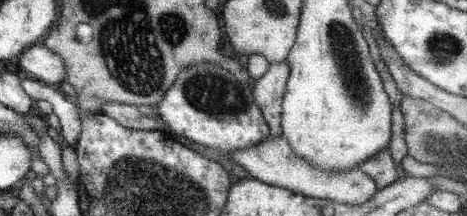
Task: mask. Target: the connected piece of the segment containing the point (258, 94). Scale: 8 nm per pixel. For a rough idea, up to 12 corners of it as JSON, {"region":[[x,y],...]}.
{"region":[[288,61],[270,64],[256,80],[254,100],[271,135],[283,135],[281,104]]}

